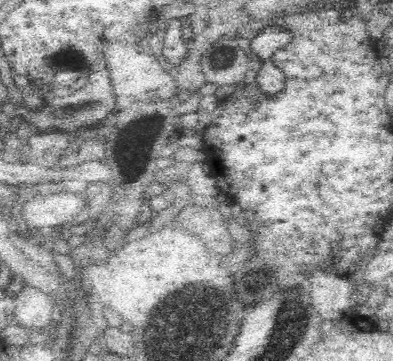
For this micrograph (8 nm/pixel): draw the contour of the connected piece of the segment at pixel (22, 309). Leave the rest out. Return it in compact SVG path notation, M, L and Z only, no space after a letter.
M26 287L16 299L16 317L20 317L26 329L46 328L52 321L52 311L50 299L34 287Z

